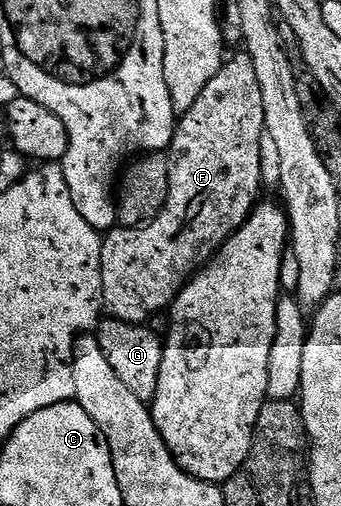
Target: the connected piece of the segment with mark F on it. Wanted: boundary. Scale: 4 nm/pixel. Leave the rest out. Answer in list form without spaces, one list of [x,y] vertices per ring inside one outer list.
[[[239,52],[225,59],[222,67],[212,76],[208,88],[200,92],[200,100],[188,112],[177,119],[174,127],[174,138],[168,147],[168,157],[170,160],[170,187],[168,188],[168,200],[164,208],[154,217],[147,226],[137,228],[115,228],[103,237],[102,255],[100,264],[102,265],[102,304],[105,313],[112,318],[119,318],[121,322],[136,322],[139,324],[149,323],[150,317],[156,312],[167,309],[182,291],[183,286],[217,254],[219,248],[226,243],[230,235],[235,234],[241,226],[246,223],[250,216],[250,211],[254,209],[259,201],[258,189],[263,189],[264,183],[261,178],[260,166],[260,138],[261,133],[266,130],[264,120],[264,96],[260,92],[260,76],[256,76],[256,67],[252,64],[252,56],[245,52]]]

